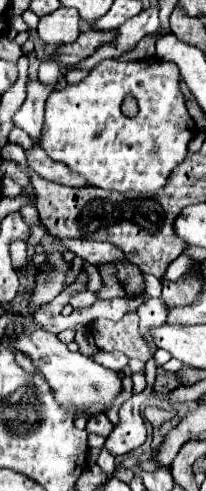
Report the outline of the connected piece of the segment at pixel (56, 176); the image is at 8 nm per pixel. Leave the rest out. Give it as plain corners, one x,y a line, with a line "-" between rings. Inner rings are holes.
40,146
28,150
26,158
28,158
28,166
36,174
40,174
42,178
46,178
50,182
56,182
56,184
62,184
62,186
70,186
70,188
84,188
84,186
88,186
84,176
78,176
66,164
50,160
50,156
46,156
46,152

